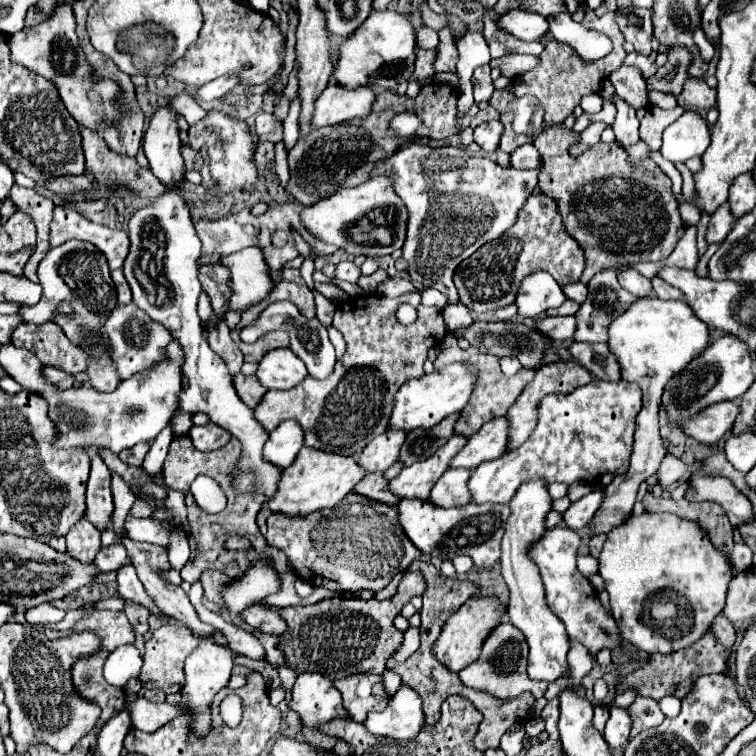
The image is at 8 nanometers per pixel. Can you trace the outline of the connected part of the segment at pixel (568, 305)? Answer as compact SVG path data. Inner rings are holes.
M566 300L562 306L552 308L552 310L546 310L546 316L572 316L572 314L576 314L578 308L580 308L580 306L578 306L576 302Z

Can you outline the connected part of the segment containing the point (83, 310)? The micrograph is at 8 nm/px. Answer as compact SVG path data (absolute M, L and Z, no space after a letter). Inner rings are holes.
M80 246L74 258L72 256L60 258L60 254L58 254L58 258L56 258L58 262L54 268L46 268L46 260L40 262L38 278L40 278L44 292L42 292L42 298L36 306L20 310L20 314L24 316L24 322L42 324L46 320L54 320L76 346L80 346L80 348L86 346L82 330L90 328L96 332L104 324L104 320L108 318L110 310L116 306L116 288L114 288L114 282L110 280L110 270L108 270L106 258L100 256L96 248L92 252L94 252L92 256L88 252L84 254L84 246ZM78 254L84 254L84 256L78 256ZM62 270L66 270L66 274L62 274ZM64 300L70 302L72 308L76 310L72 316L58 316L54 312L54 308Z

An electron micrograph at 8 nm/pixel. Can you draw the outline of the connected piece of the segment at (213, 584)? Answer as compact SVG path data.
M204 572L200 580L204 586L204 596L224 608L224 602L220 602L220 586L224 586L224 582L230 582L230 578L224 572Z

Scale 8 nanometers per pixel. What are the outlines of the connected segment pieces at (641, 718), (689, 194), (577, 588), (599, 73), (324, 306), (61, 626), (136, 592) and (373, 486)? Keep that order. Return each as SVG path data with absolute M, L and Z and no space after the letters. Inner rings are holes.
M638 696L628 706L628 714L632 714L632 732L630 732L630 738L640 734L646 728L654 728L654 726L662 724L662 720L664 720L664 714L662 714L658 702L652 700L652 698L644 698L644 696Z
M676 162L674 164L681 173L683 179L682 195L685 199L687 199L687 201L692 201L689 199L694 199L696 197L693 174L690 172L690 170L684 163Z
M556 526L546 530L540 536L540 540L532 544L530 558L540 570L546 590L546 602L550 610L564 622L568 636L572 640L582 642L590 650L590 654L596 656L596 652L602 648L616 648L622 638L614 618L602 608L598 600L598 592L592 588L588 578L584 578L576 568L578 546L580 546L580 536L574 530Z
M586 10L582 24L586 28L592 28L592 30L598 30L598 32L604 32L604 34L610 36L610 40L614 42L614 50L606 58L596 60L592 64L584 64L584 62L580 62L580 58L574 54L574 50L570 46L566 46L562 42L556 42L556 40L548 40L544 44L542 54L540 54L538 66L534 66L532 70L520 74L520 76L524 76L524 84L530 86L528 88L530 94L534 94L540 100L540 104L544 106L544 110L546 110L546 114L544 114L544 126L552 126L556 122L564 122L566 116L574 110L574 106L580 104L580 98L586 96L586 94L600 92L602 78L606 78L618 66L622 66L622 62L626 58L624 34L616 26L616 18L614 18L612 10L608 10L604 16L596 16L592 10Z
M316 294L316 310L318 310L316 318L320 320L320 324L324 328L328 328L332 324L332 316L334 316L334 310L336 310L334 302L328 300L328 298L324 298L322 294Z
M68 610L68 613L66 613L66 616L63 620L61 620L59 623L56 624L46 624L43 625L43 628L57 628L62 631L66 631L71 629L74 624L83 618L83 612L75 612L73 610ZM75 614L75 615L74 615Z
M124 566L118 570L118 594L124 598L124 600L132 600L132 602L138 602L138 604L144 604L152 614L156 614L156 618L164 620L166 616L154 606L152 598L146 594L142 582L138 580L136 576L136 570L132 566Z
M370 472L366 474L358 484L356 484L356 494L372 498L376 502L384 502L388 506L398 506L400 498L396 498L390 490L388 490L388 482L382 478L380 472Z

